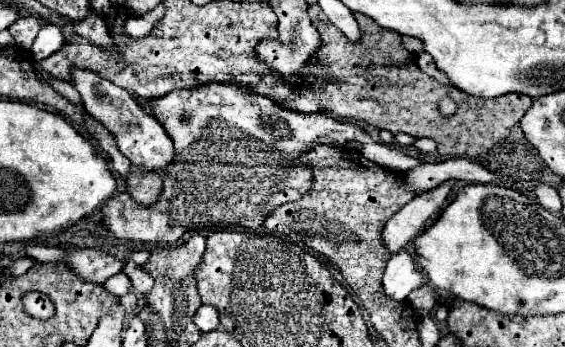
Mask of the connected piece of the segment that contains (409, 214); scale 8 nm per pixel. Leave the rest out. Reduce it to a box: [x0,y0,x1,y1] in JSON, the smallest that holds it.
[382,181,452,255]

